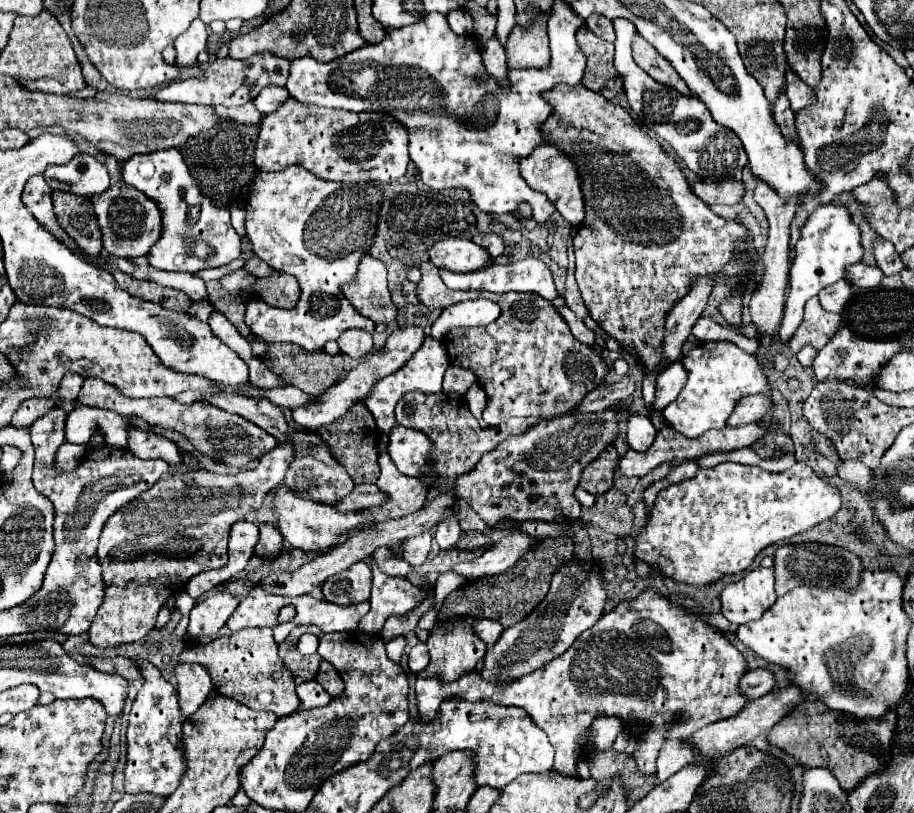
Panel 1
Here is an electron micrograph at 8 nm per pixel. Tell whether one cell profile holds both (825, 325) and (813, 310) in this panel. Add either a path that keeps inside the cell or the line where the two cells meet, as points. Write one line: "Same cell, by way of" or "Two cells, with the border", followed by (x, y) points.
Same cell, by way of (819, 325)

